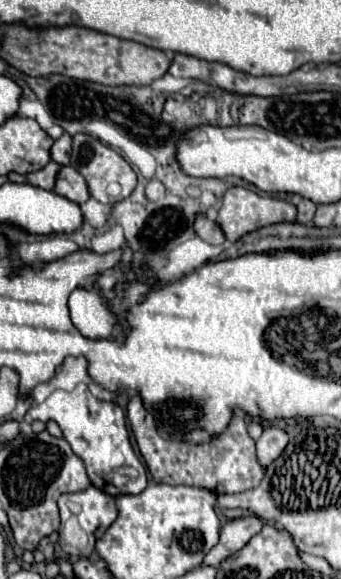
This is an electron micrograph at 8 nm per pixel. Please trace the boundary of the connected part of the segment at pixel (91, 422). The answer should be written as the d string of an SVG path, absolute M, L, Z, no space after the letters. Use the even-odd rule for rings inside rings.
M79 383L69 393L53 391L43 403L39 403L27 411L25 421L31 423L35 419L39 419L43 423L53 419L59 423L63 437L71 445L73 453L85 461L87 475L97 489L117 497L117 495L125 495L125 493L141 493L147 487L145 467L141 465L141 461L137 459L137 455L129 443L129 433L127 433L125 415L121 411L121 407L117 403L93 397L85 383ZM121 467L135 467L139 475L135 479L125 477L119 473Z

